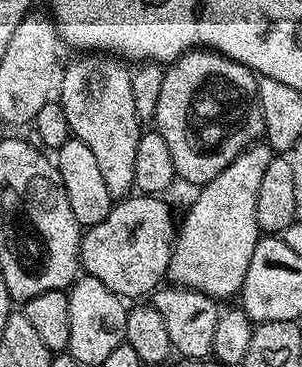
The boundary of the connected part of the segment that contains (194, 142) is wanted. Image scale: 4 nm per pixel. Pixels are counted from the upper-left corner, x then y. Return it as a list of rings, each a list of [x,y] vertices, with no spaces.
[[[209,49],[186,51],[166,67],[164,86],[160,89],[152,123],[172,152],[172,165],[176,165],[176,176],[181,182],[183,179],[186,183],[198,183],[197,185],[210,183],[212,177],[228,169],[228,165],[232,165],[232,161],[236,161],[236,157],[240,157],[246,147],[259,142],[265,136],[258,80],[259,76],[244,65]]]

